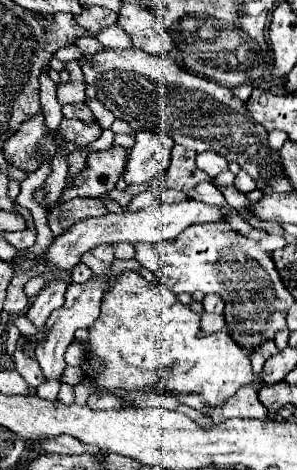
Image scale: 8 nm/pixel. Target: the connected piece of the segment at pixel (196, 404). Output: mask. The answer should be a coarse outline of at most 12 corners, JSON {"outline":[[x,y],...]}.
{"outline":[[241,386],[221,406],[207,406],[197,394],[177,394],[215,424],[227,418],[261,418],[257,390]]}

